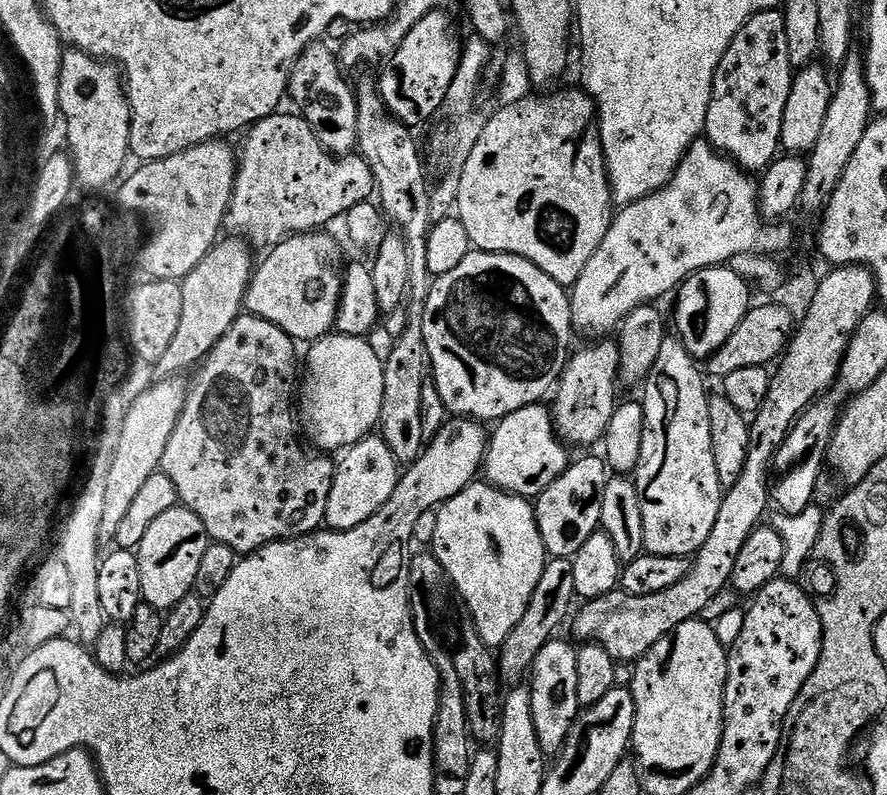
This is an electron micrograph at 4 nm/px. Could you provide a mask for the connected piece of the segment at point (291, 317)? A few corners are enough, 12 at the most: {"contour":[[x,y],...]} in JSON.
{"contour":[[324,230],[255,265],[247,315],[297,342],[336,326],[343,254]]}

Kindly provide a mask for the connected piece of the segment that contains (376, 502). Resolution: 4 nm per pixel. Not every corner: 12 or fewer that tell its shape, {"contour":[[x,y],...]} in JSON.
{"contour":[[379,434],[339,457],[324,524],[362,526],[390,502],[401,465]]}

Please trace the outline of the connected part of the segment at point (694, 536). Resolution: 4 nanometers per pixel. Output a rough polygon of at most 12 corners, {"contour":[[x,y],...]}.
{"contour":[[675,335],[642,385],[649,556],[695,557],[725,489],[701,365]]}

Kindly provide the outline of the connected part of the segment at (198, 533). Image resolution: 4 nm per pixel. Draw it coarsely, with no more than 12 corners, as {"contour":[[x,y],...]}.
{"contour":[[166,510],[139,548],[143,603],[193,595],[209,543],[189,510]]}

